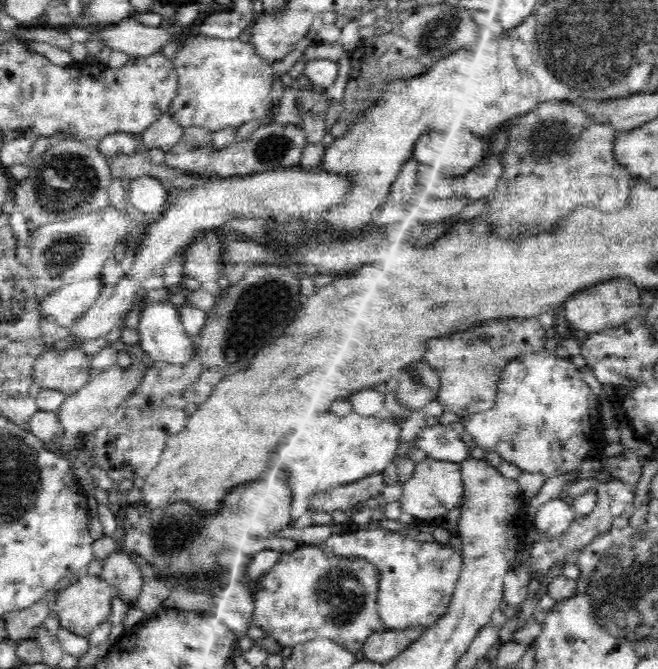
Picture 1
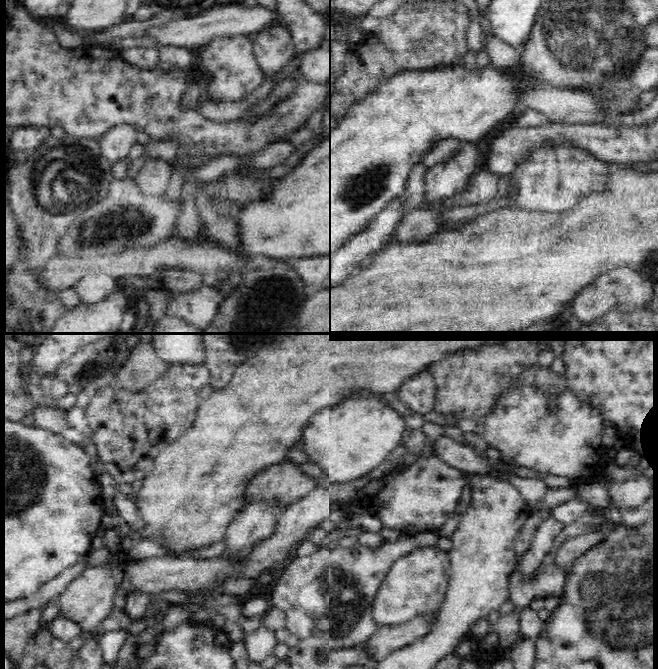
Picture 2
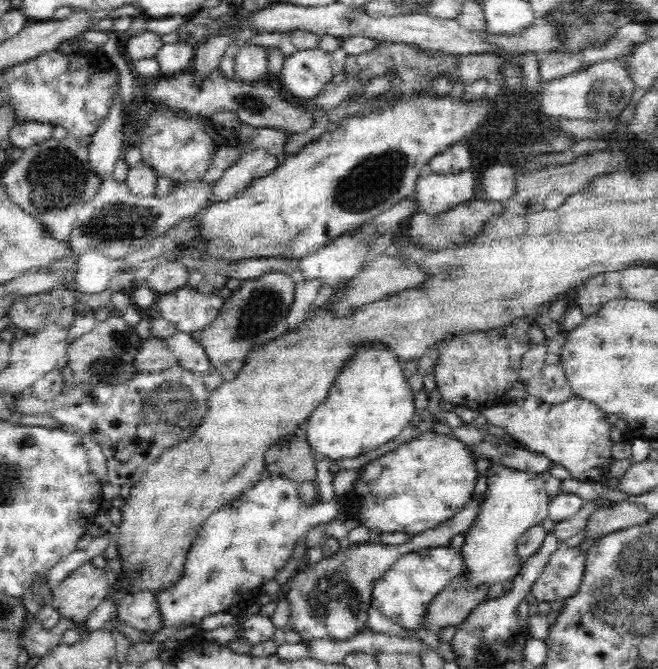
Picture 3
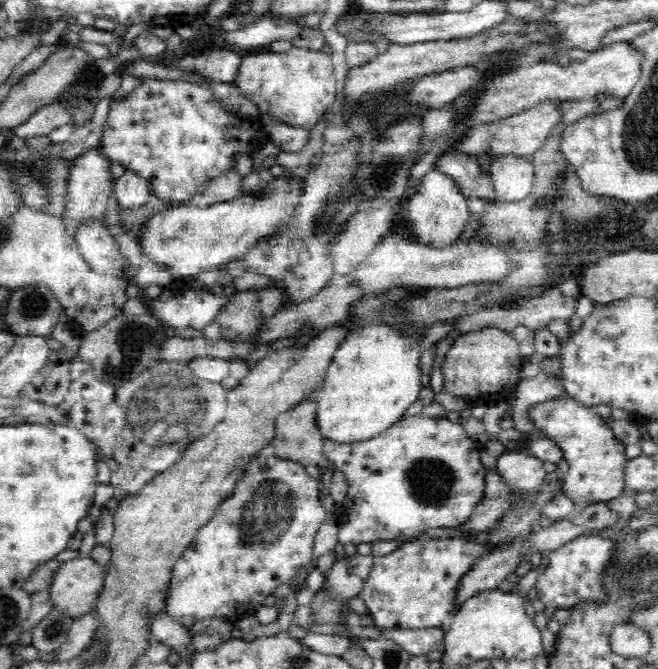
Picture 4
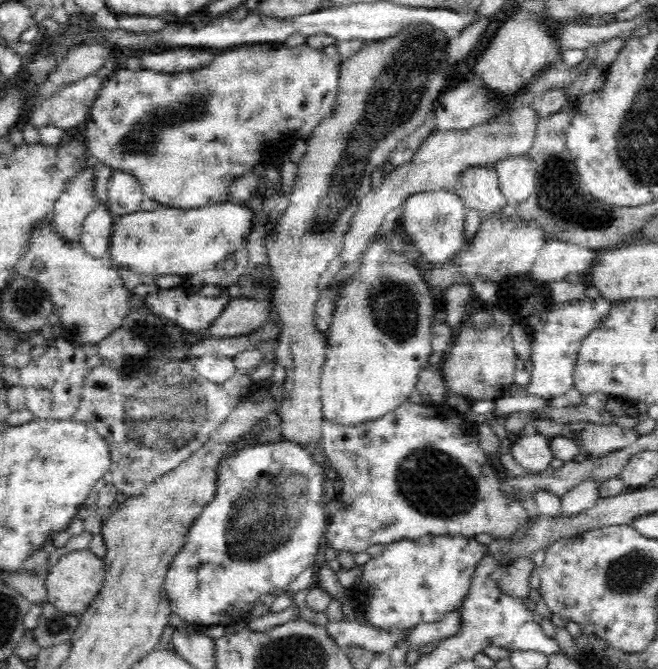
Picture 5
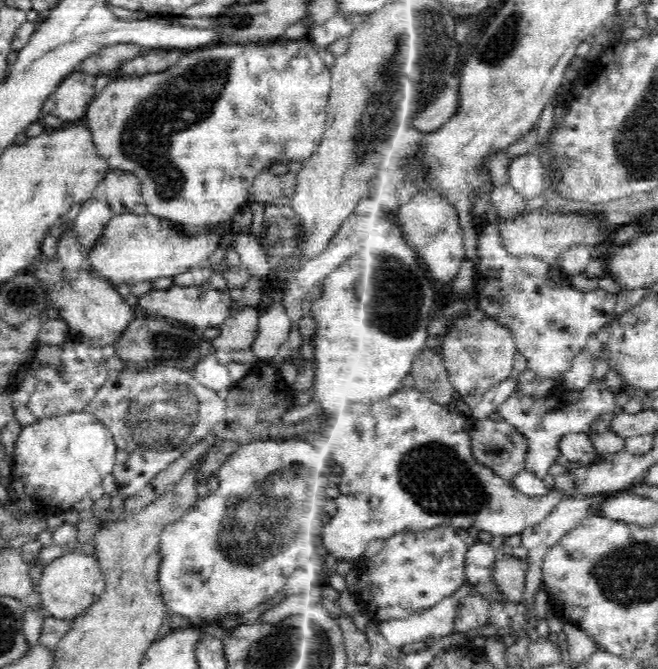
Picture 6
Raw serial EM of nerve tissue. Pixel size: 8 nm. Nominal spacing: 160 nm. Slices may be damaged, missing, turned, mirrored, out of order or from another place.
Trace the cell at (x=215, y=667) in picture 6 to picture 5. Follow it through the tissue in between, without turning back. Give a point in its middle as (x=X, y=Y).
(x=199, y=649)

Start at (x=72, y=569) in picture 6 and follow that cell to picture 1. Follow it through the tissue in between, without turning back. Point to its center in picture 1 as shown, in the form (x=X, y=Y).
(x=85, y=604)

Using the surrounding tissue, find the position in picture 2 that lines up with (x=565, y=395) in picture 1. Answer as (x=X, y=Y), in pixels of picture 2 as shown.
(x=559, y=404)

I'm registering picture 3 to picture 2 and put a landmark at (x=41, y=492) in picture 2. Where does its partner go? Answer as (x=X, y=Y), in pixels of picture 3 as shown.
(x=36, y=492)

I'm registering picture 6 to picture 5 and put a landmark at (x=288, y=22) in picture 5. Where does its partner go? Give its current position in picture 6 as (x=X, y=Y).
(x=287, y=26)

